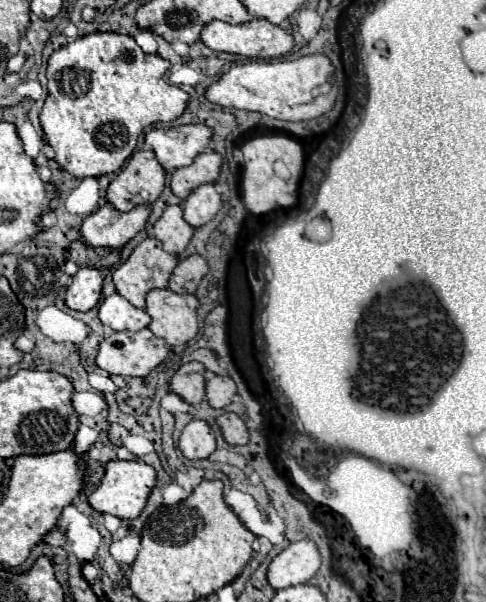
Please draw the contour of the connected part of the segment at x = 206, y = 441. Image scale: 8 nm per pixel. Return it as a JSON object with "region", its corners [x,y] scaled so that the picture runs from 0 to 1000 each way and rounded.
{"region":[[[395,696],[374,716],[366,743],[387,762],[424,762],[444,746],[444,723],[420,696]]]}

